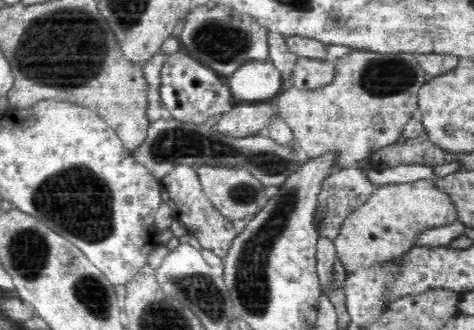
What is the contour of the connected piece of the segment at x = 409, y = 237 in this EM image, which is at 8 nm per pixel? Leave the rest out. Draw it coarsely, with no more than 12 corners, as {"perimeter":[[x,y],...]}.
{"perimeter":[[434,180],[377,186],[333,239],[347,274],[454,224]]}

